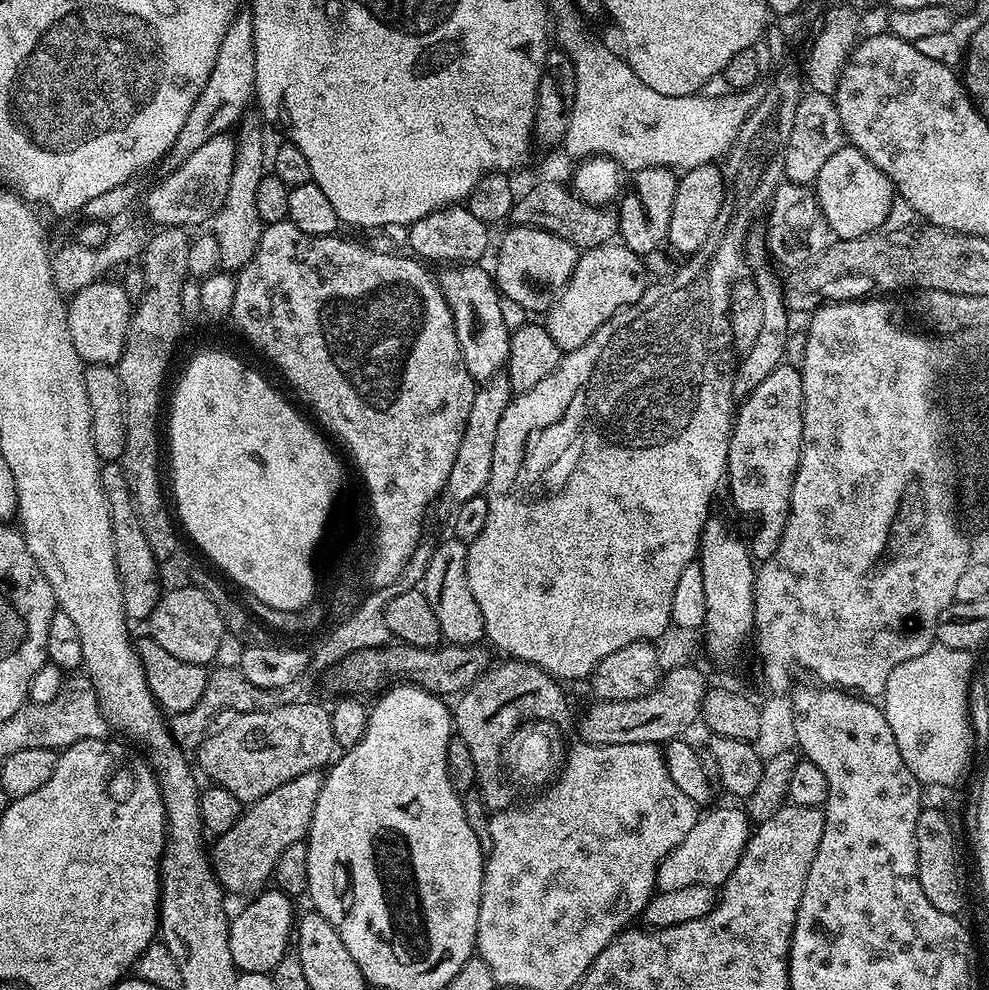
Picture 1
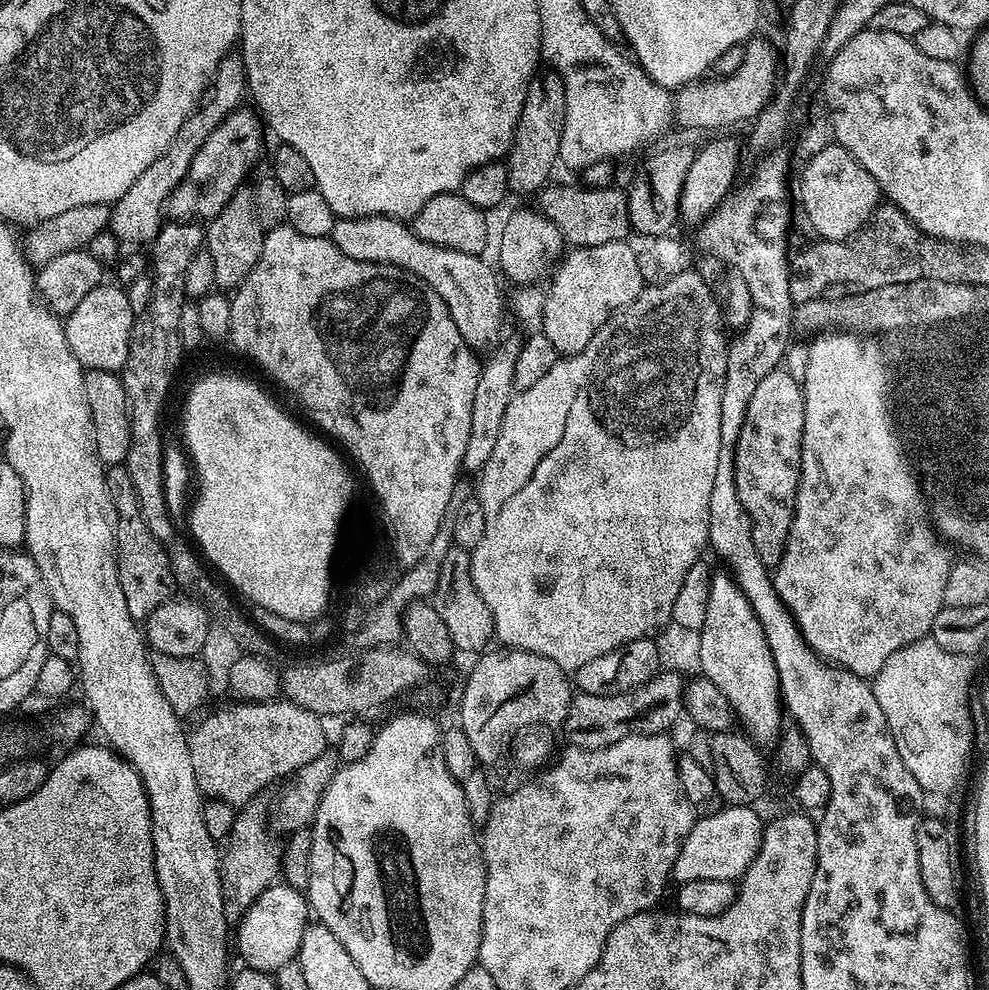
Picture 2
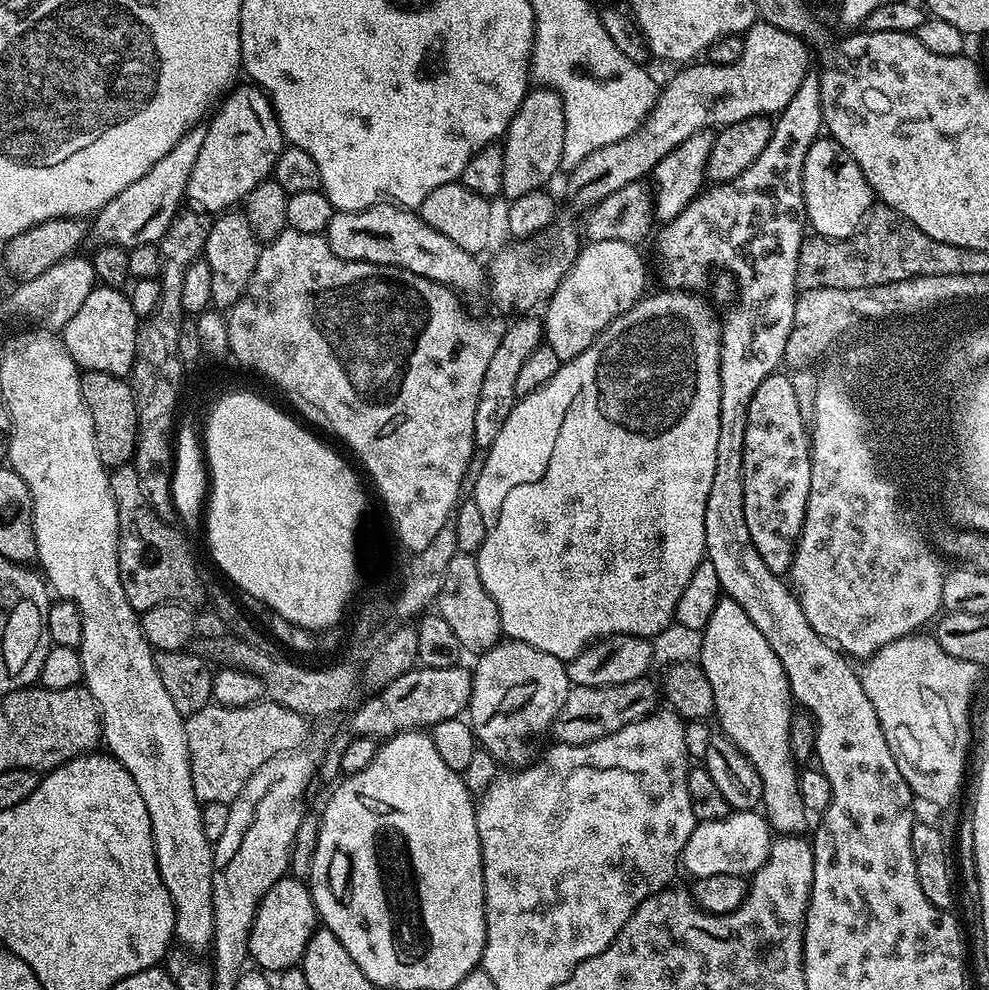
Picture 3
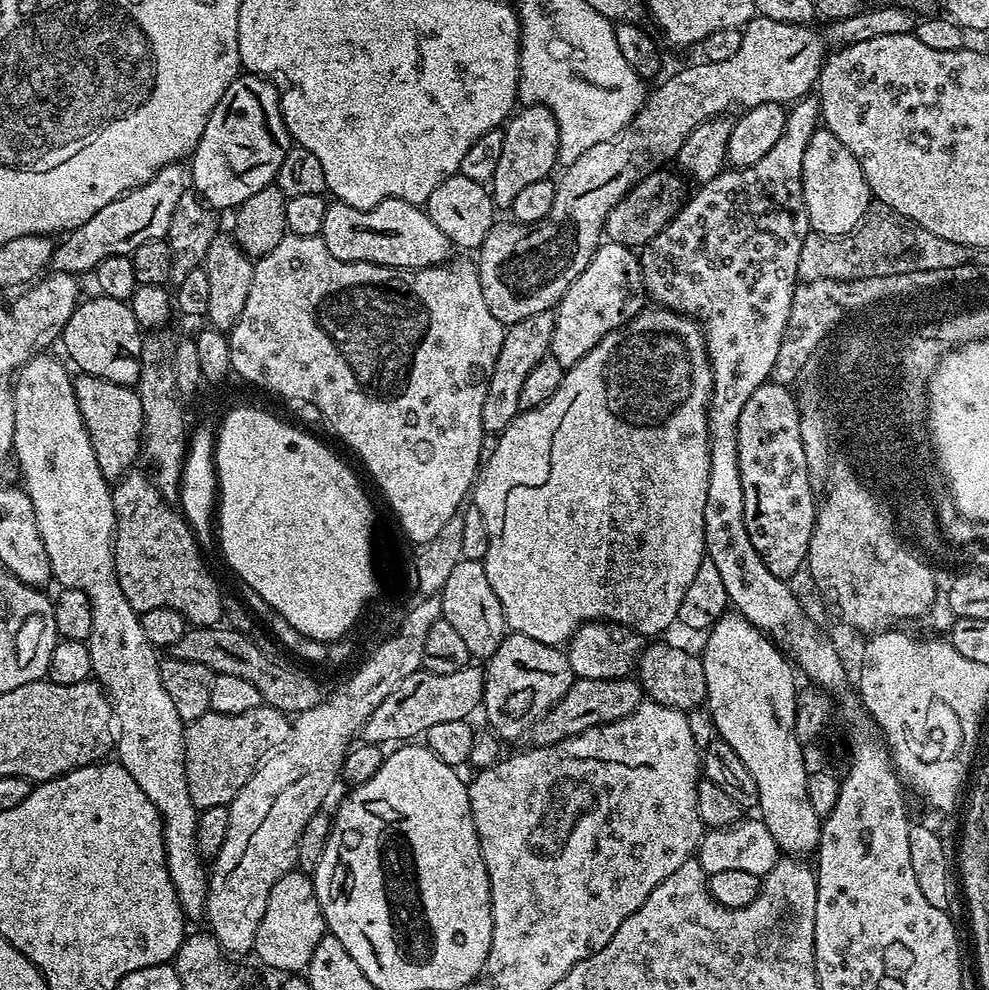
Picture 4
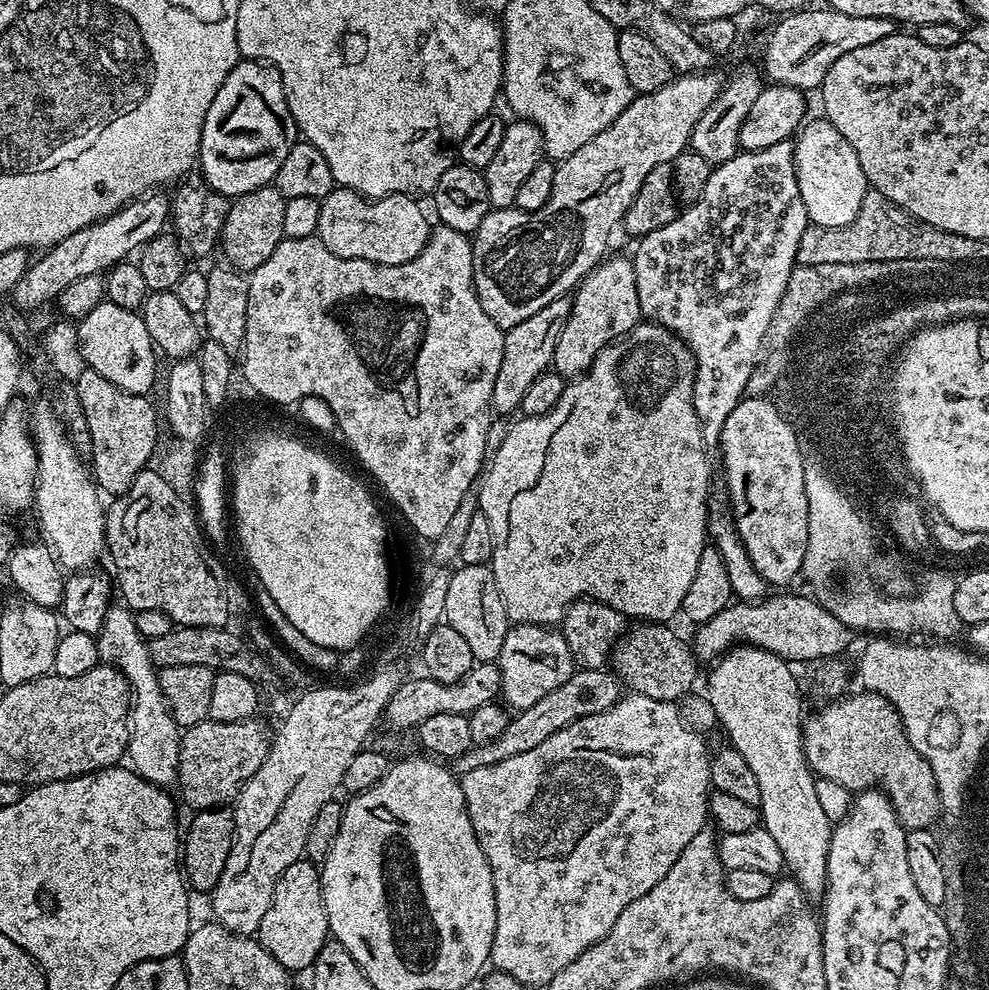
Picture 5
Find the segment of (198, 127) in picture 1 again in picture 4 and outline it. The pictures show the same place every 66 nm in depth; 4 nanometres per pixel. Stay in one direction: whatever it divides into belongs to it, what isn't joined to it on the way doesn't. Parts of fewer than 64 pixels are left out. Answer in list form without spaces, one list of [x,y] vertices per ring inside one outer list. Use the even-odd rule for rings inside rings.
[[[177,162],[158,170],[150,182],[132,188],[123,196],[114,196],[110,202],[106,202],[106,206],[102,206],[102,210],[89,214],[78,227],[61,239],[64,240],[61,244],[59,241],[55,245],[51,267],[57,272],[69,272],[80,278],[83,272],[95,273],[102,258],[127,256],[138,250],[142,242],[165,239],[170,230],[170,218],[174,218],[174,206],[178,206],[178,198],[182,198],[189,184],[185,165]]]

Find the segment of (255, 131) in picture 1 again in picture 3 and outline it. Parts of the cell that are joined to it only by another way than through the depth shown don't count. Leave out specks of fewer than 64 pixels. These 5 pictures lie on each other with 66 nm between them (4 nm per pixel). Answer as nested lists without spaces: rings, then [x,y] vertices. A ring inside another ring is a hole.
[[[240,210],[225,211],[211,221],[202,257],[210,266],[212,304],[220,310],[231,309],[233,304],[239,302],[254,274],[254,266],[258,266],[262,247],[261,241],[256,239],[247,215],[243,211],[238,211]]]

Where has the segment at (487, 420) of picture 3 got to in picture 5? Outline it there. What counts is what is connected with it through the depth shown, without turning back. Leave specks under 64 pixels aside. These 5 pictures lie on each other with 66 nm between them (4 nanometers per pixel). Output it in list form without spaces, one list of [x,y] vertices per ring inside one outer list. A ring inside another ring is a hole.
[[[561,298],[550,302],[550,306],[542,306],[538,314],[530,314],[526,322],[518,322],[518,326],[507,329],[502,346],[502,366],[498,366],[498,378],[494,378],[494,394],[492,395],[492,411],[497,417],[508,418],[513,411],[519,409],[530,382],[538,378],[538,374],[549,371],[553,367],[554,346],[558,346],[558,334],[562,334],[562,326],[566,326],[566,318],[572,309],[571,299]]]

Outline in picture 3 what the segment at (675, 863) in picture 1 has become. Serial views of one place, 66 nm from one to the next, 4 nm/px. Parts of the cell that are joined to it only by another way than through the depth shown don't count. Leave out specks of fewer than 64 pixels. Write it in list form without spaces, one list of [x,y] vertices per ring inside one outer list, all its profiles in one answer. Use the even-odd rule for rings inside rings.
[[[732,810],[729,811],[726,818],[699,821],[684,847],[683,871],[688,871],[689,877],[692,878],[709,876],[710,874],[738,874],[745,878],[751,877],[766,862],[773,839],[774,829],[772,825],[756,810]]]

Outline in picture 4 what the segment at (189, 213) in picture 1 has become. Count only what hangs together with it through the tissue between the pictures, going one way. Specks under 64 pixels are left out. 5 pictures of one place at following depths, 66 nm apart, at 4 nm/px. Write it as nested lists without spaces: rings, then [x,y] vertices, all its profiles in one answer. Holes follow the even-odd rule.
[[[243,73],[227,87],[207,119],[206,130],[190,158],[191,185],[209,207],[216,210],[235,209],[251,195],[273,185],[278,169],[291,147],[292,139],[282,116],[280,94],[276,85],[256,73]]]

